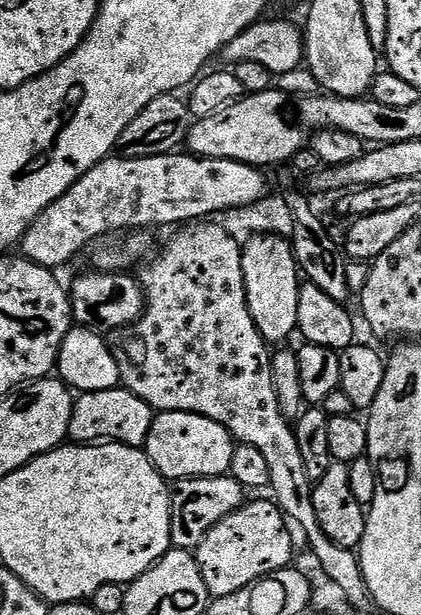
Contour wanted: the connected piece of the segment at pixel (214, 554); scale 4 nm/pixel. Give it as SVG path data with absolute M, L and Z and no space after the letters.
M272 500L252 501L215 523L215 527L211 527L197 544L197 566L203 575L203 583L207 583L210 598L231 595L231 591L239 591L262 577L290 568L293 537L289 534L285 514Z

